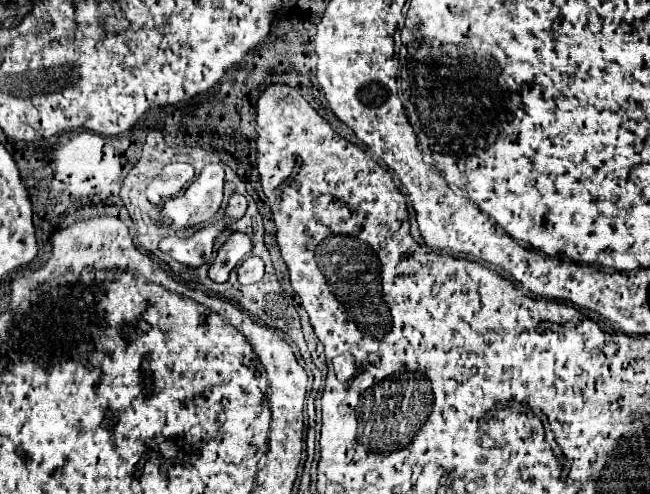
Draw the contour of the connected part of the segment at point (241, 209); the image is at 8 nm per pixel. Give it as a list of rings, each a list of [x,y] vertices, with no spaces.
[[[232,194],[230,196],[230,200],[228,200],[228,208],[236,208],[236,212],[228,212],[228,220],[240,220],[242,216],[244,216],[244,212],[246,212],[246,208],[248,208],[248,204],[246,204],[246,198],[244,196],[240,196],[240,194]]]

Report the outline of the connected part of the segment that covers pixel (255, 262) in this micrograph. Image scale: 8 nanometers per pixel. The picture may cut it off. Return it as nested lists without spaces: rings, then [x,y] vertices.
[[[246,258],[240,266],[238,266],[238,280],[240,284],[254,284],[260,282],[264,276],[264,262],[260,258]]]

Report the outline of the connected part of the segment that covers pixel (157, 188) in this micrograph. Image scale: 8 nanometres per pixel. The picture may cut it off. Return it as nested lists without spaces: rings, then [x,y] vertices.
[[[168,164],[148,184],[146,198],[152,204],[162,204],[162,202],[174,198],[192,178],[194,178],[194,168],[190,164]]]

